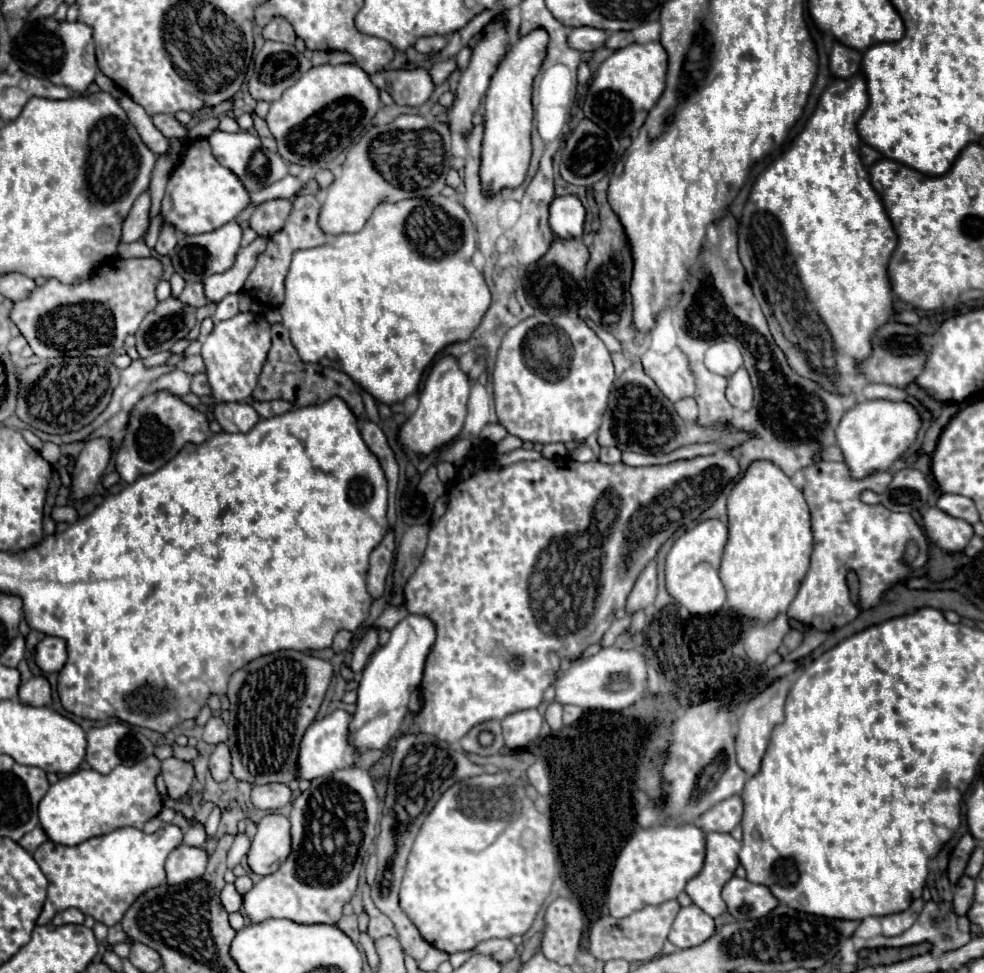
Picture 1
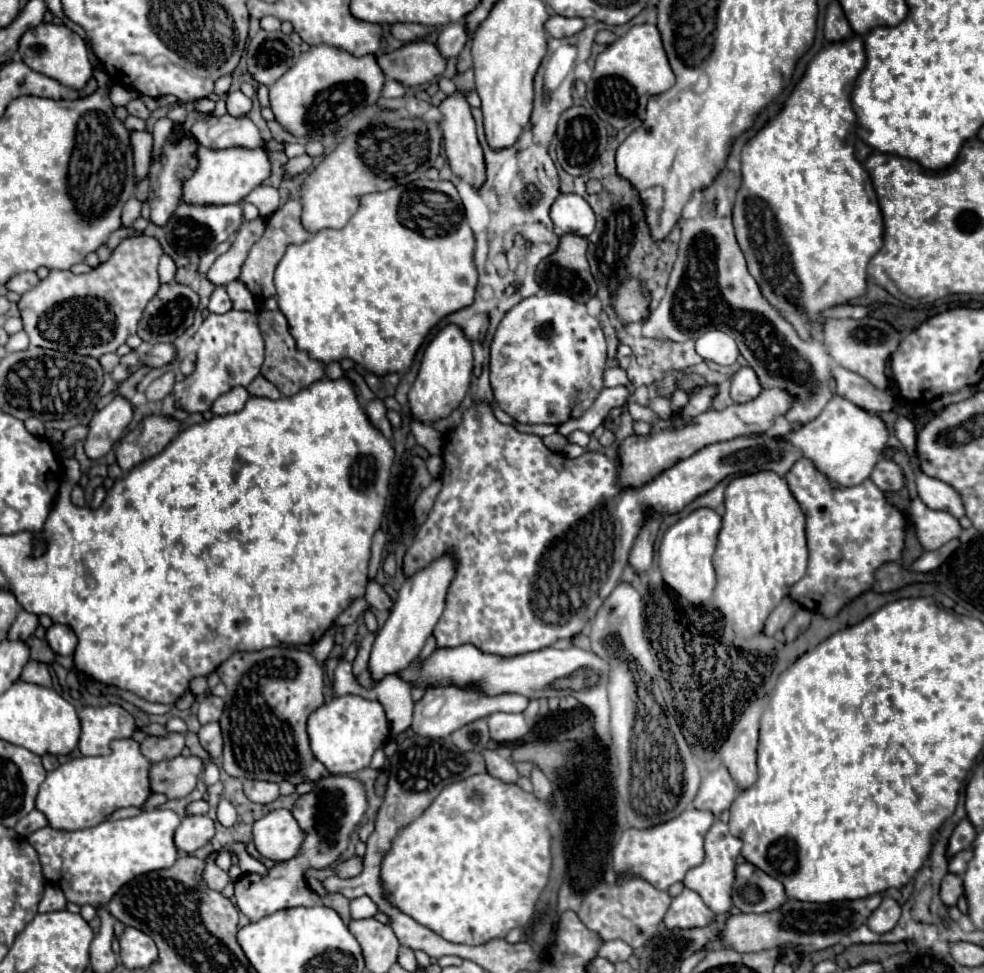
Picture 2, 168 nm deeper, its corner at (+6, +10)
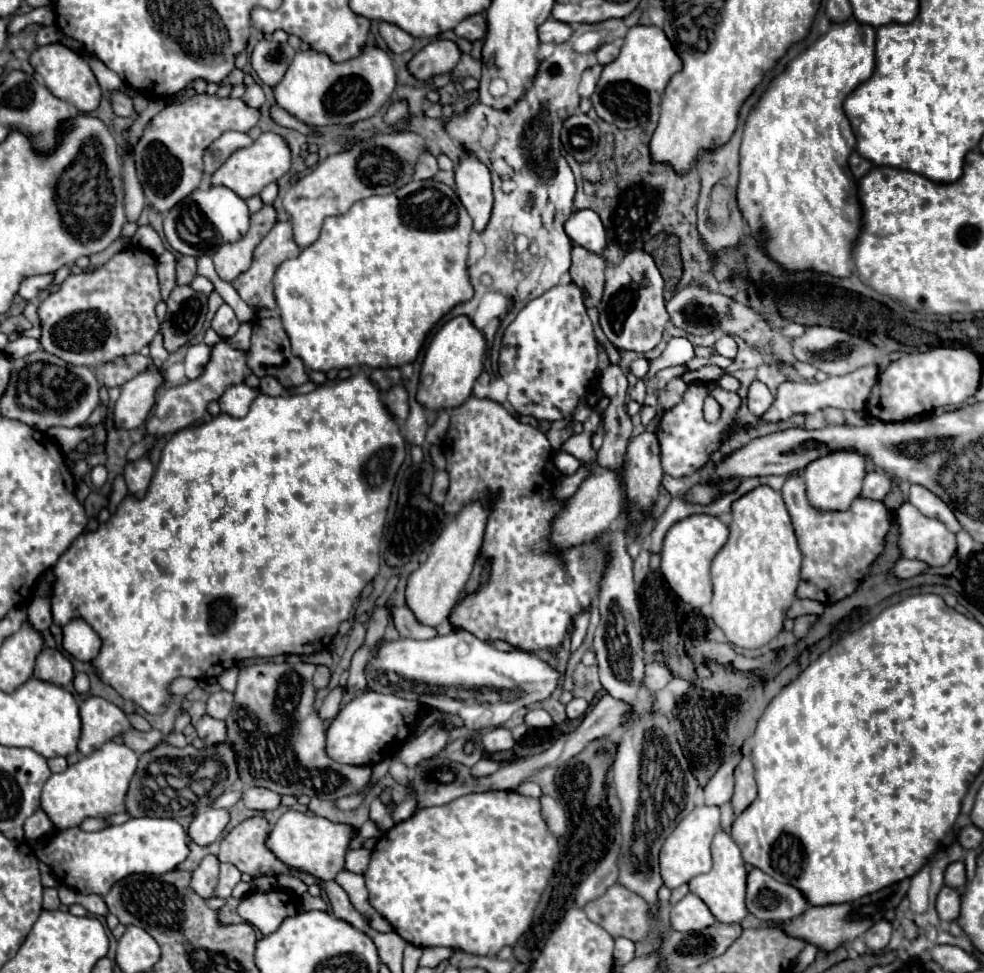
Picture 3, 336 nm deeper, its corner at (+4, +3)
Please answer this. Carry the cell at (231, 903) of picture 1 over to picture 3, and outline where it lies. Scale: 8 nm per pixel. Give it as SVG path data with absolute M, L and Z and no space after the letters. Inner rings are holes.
M206 855L198 869L192 873L192 883L190 887L202 897L202 899L212 899L216 897L216 885L218 885L218 871L220 871L220 861L216 855Z

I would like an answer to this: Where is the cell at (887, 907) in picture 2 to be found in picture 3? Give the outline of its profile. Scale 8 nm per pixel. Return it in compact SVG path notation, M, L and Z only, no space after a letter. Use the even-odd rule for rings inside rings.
M878 921L876 925L872 925L872 929L868 929L868 933L864 935L864 943L872 949L872 951L880 951L888 945L892 935L892 925L890 921Z

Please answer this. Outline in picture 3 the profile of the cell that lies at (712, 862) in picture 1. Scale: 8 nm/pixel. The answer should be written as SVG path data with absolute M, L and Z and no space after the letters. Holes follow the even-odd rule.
M718 831L712 839L712 861L714 861L714 867L710 869L710 873L696 875L688 883L690 891L708 905L708 909L720 923L740 923L748 915L744 905L746 869L744 869L744 859L738 845L732 841L732 837L726 831Z

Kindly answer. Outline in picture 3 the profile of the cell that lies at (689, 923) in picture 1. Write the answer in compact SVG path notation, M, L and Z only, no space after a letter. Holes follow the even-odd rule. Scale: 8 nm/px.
M688 893L670 909L670 927L676 931L700 931L712 925L714 921L716 919L706 907L706 903L694 893Z

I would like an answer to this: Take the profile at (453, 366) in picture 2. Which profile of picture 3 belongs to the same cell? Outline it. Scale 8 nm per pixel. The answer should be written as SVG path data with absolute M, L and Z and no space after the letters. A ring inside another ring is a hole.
M464 315L450 319L442 325L442 329L432 337L428 351L424 355L420 385L416 393L416 401L426 409L454 409L462 405L470 395L474 381L482 373L482 355L486 351L484 335L472 325L472 321Z

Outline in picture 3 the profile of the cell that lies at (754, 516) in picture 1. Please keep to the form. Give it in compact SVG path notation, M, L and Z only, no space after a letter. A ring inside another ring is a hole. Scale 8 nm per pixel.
M758 485L756 489L748 491L746 495L742 495L732 503L732 523L728 527L730 537L712 561L712 585L714 585L712 619L726 633L732 645L742 649L758 649L770 643L782 631L784 613L796 599L794 593L800 581L802 553L782 495L768 485Z

